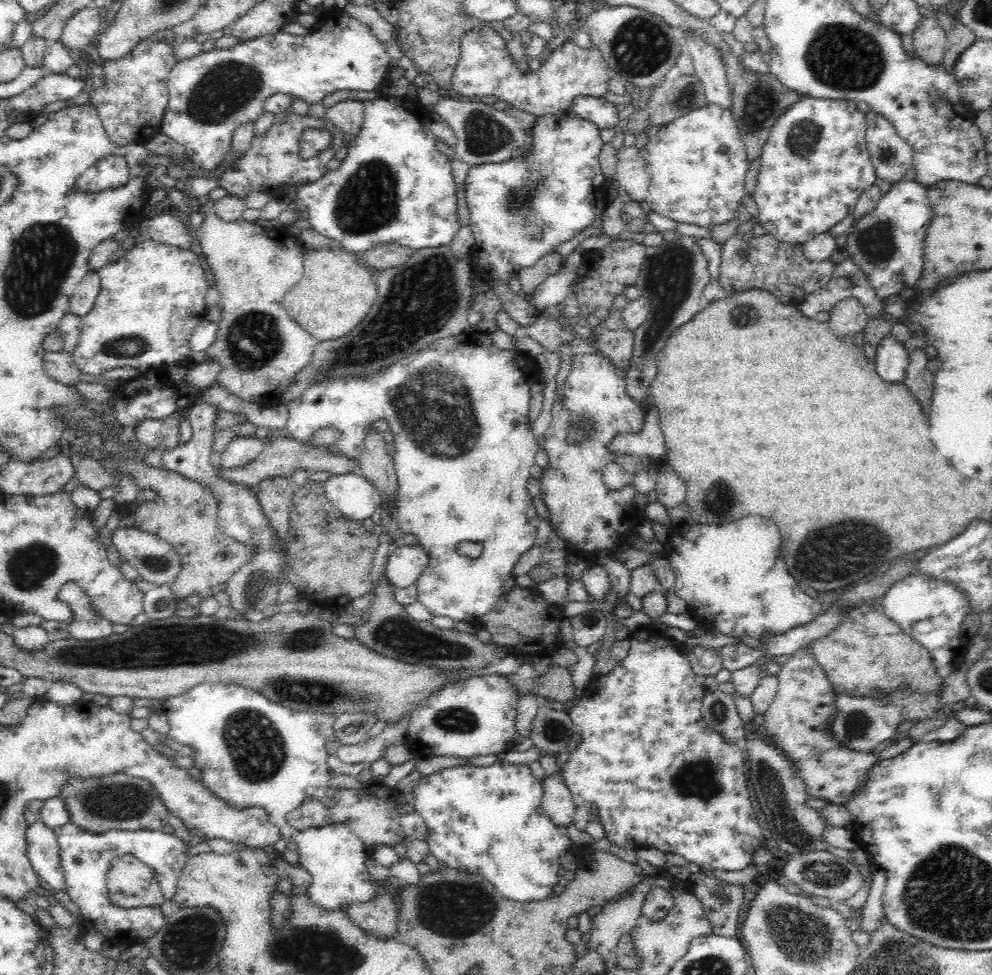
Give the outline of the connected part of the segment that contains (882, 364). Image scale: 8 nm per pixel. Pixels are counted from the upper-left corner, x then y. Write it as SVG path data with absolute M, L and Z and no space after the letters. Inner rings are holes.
M892 337L884 339L877 346L876 372L882 380L890 383L904 383L910 362L905 345Z

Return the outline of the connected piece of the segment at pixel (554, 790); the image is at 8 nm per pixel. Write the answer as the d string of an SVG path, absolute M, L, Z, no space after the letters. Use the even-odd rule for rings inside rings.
M562 771L541 780L544 792L541 806L545 814L558 826L573 824L576 808L571 790L566 786Z

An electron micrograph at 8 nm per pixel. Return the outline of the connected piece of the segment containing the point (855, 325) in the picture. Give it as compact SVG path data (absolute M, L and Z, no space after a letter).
M854 297L837 302L830 314L829 328L840 339L863 333L870 318L865 308Z

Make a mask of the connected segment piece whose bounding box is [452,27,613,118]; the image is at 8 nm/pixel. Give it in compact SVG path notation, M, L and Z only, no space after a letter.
M490 27L469 30L461 40L462 54L452 76L453 90L462 99L497 96L515 109L538 118L566 114L577 96L602 97L608 92L609 77L613 76L596 48L582 49L570 37L564 46L552 50L535 74L522 74L515 67L504 40Z

